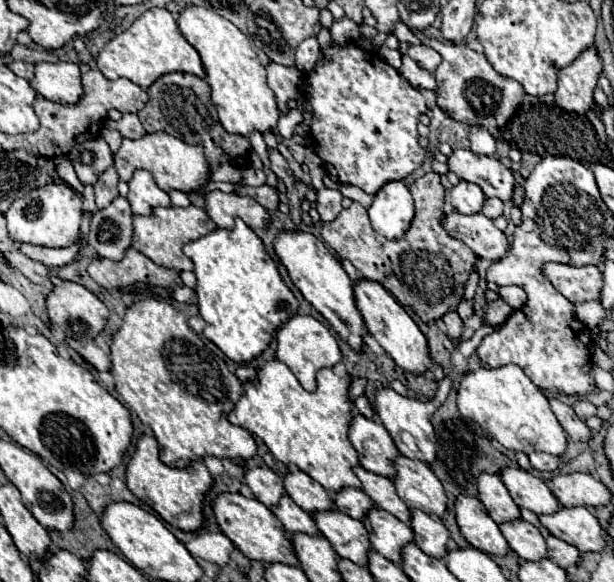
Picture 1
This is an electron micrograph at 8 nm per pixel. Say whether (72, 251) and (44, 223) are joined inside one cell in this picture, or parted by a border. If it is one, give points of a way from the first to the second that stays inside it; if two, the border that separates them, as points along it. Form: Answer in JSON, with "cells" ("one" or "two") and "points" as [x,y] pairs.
{"cells":"two","points":[[19,244],[39,245],[47,248],[66,248],[70,247],[70,245],[75,245],[78,242]]}

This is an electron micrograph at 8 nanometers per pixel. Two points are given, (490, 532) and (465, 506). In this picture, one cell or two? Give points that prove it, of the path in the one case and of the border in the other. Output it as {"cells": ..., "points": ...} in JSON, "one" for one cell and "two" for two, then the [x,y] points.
{"cells":"one","points":[[479,521]]}

